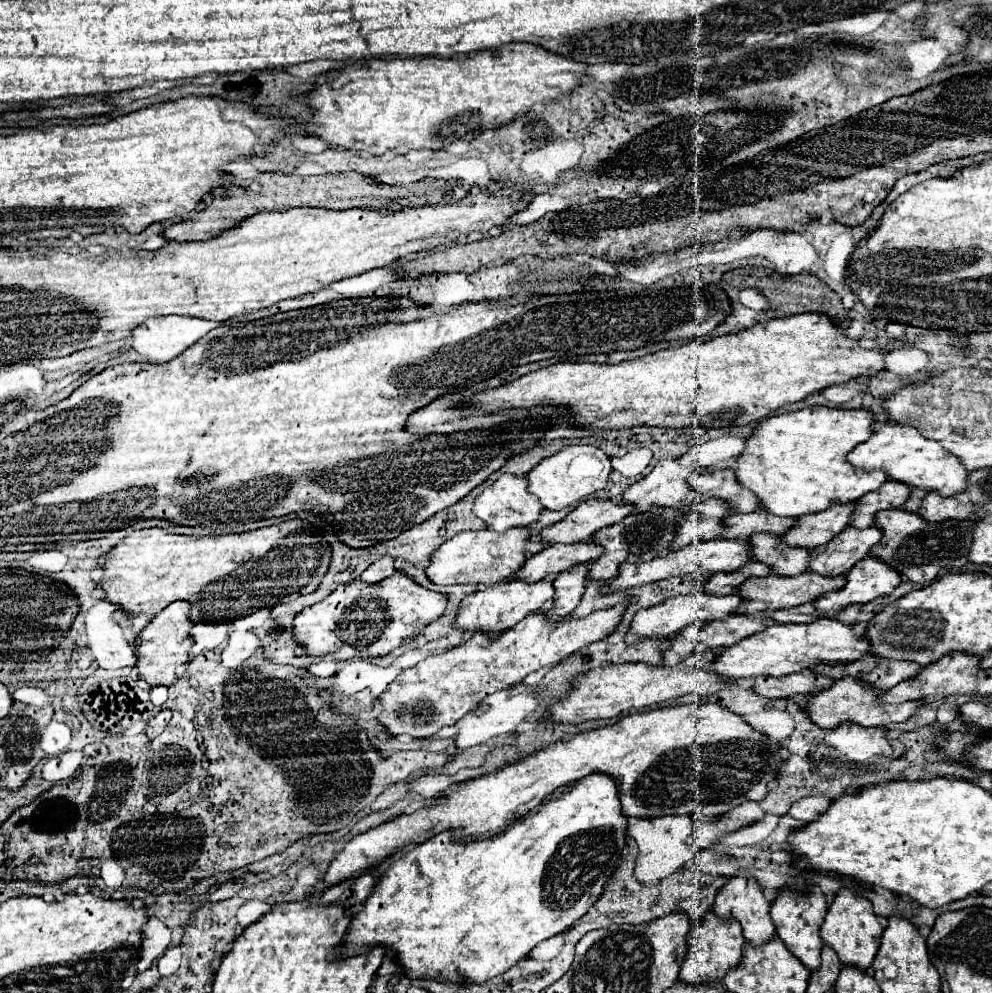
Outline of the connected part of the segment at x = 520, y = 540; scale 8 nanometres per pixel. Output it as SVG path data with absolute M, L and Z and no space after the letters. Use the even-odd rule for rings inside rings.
M510 528L506 532L470 530L446 540L432 556L426 576L434 584L496 584L518 572L526 558L544 550L546 544L530 538L530 528Z

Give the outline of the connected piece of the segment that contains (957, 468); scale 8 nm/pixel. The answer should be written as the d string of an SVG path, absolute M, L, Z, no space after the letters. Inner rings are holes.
M894 422L884 424L878 432L872 434L870 440L858 444L846 458L852 466L858 466L862 470L882 470L890 480L902 482L910 488L922 488L928 492L938 492L940 496L954 496L958 492L964 492L968 482L968 472L960 464L958 458L948 454L944 448L940 448L938 442L926 440L920 436L916 428L910 426L898 426Z

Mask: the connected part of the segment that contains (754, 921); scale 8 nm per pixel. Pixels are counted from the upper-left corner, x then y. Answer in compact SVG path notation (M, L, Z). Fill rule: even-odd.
M740 872L738 876L730 878L730 882L718 892L716 902L712 906L712 912L716 916L724 918L724 920L730 920L730 918L738 920L740 926L742 926L742 934L744 934L746 942L752 944L752 946L762 946L762 944L770 942L774 932L776 932L772 920L770 920L770 914L768 914L770 912L770 904L766 902L758 882L748 872Z

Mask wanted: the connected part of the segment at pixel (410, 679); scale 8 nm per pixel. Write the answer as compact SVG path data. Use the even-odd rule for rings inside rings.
M626 602L608 610L596 610L580 620L562 618L558 622L552 622L546 614L536 612L528 614L514 628L498 634L494 640L488 634L474 634L466 644L428 656L414 668L402 670L378 696L378 704L382 706L378 722L394 736L400 736L400 722L404 720L414 728L406 730L406 734L436 734L444 726L452 726L464 714L472 712L488 694L514 686L522 682L524 676L538 672L540 668L556 666L576 650L612 634L622 620L624 608Z

